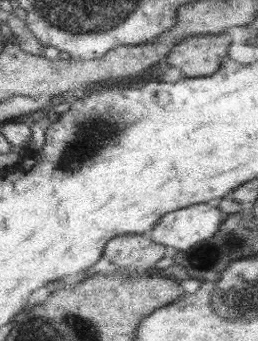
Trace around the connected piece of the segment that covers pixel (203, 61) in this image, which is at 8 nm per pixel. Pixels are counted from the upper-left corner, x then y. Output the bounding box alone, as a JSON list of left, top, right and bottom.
[165,34,232,78]

